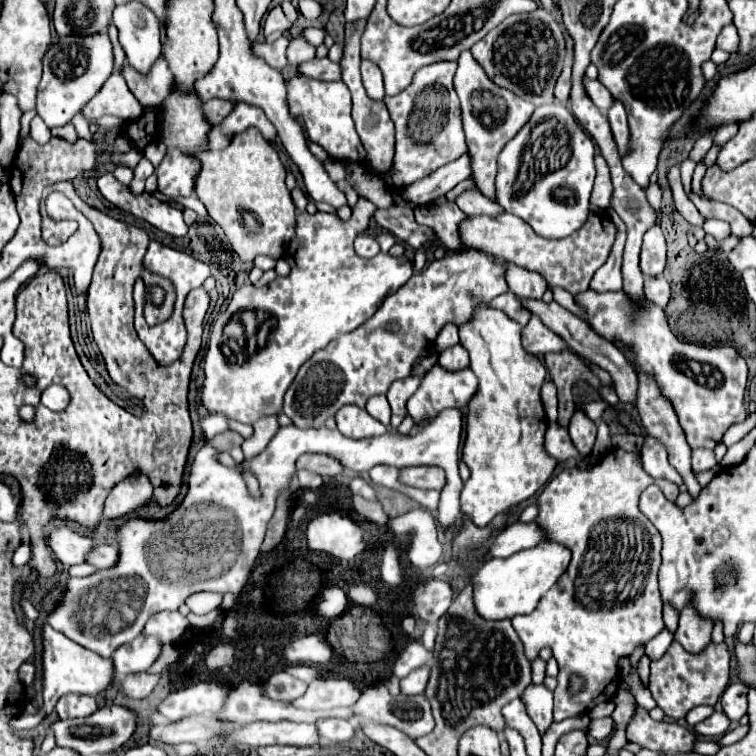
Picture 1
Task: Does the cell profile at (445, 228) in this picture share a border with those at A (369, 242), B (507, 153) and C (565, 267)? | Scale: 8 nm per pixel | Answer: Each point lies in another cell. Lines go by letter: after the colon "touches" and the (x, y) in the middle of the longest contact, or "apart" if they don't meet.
A: apart
B: apart
C: touches (458, 234)

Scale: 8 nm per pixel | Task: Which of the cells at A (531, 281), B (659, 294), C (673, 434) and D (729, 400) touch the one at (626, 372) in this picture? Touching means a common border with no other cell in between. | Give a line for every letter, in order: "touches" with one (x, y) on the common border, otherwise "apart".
A: touches (530, 299)
B: apart
C: touches (636, 390)
D: touches (597, 333)

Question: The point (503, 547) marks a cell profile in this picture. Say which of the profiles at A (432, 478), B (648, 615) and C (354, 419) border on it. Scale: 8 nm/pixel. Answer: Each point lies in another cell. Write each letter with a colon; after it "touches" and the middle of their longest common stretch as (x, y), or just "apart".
A: apart
B: touches (541, 529)
C: apart

